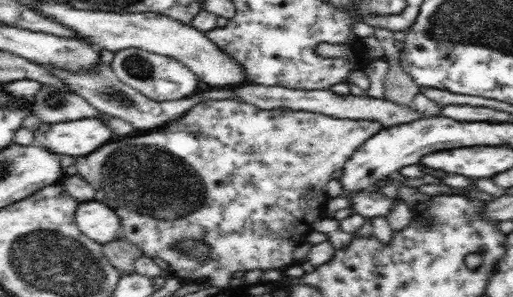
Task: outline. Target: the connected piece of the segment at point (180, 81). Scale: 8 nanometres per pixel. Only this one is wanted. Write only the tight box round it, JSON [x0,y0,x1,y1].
[109,47,200,101]

